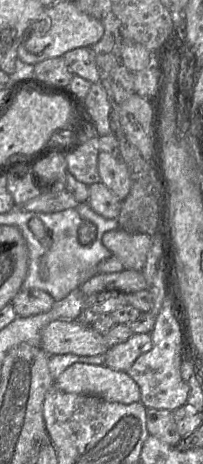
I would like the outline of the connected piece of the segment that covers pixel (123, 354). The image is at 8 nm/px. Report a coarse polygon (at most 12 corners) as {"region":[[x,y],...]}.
{"region":[[151,333],[110,348],[105,365],[128,372],[152,347]]}

